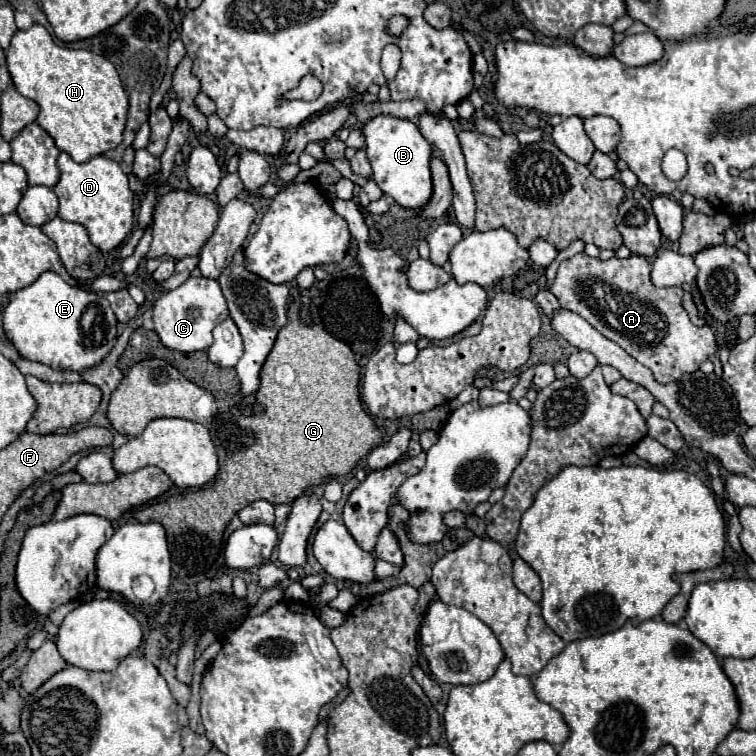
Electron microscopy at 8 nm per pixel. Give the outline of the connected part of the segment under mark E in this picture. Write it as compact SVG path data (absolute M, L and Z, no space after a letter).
M43 272L31 286L11 296L3 312L3 328L15 350L57 370L89 370L109 354L117 340L117 318L103 294L69 286L59 274Z

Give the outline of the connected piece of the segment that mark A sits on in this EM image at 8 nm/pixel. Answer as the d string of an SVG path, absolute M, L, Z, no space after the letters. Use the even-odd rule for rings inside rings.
M581 252L561 262L549 290L557 296L561 308L583 316L605 338L647 366L659 384L669 384L683 374L695 372L717 352L717 342L709 326L695 326L689 320L683 308L683 288L657 288L649 274L651 264L645 256L601 260Z

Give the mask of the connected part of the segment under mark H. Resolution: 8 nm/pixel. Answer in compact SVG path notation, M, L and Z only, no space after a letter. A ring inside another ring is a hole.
M33 24L29 30L17 30L5 54L7 54L7 68L15 88L25 98L31 98L39 104L41 112L37 116L37 124L51 134L59 150L67 152L75 162L87 162L89 158L113 150L121 144L129 112L129 100L115 66L105 56L93 54L89 50L73 50L59 46L53 40L53 36L39 24Z

